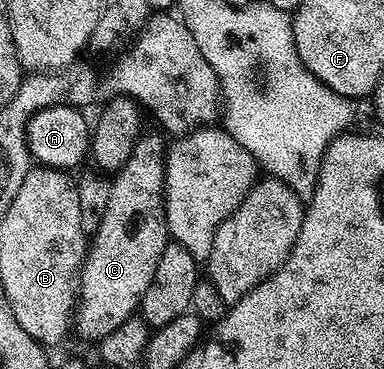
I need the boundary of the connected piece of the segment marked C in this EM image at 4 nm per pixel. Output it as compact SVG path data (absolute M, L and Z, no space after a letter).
M145 131L131 151L129 161L111 177L105 216L84 257L78 330L80 326L92 342L100 341L110 330L137 315L150 282L154 282L158 258L162 258L162 250L170 242L166 223L166 143L165 137L156 132Z

